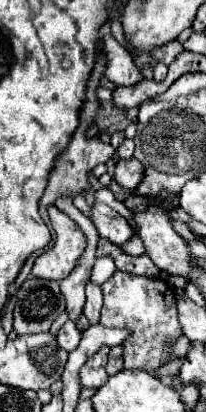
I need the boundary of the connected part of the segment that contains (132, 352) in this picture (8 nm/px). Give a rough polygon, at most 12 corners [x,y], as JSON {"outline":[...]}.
{"outline":[[115,272],[101,324],[129,328],[125,368],[163,366],[181,336],[167,282]]}

